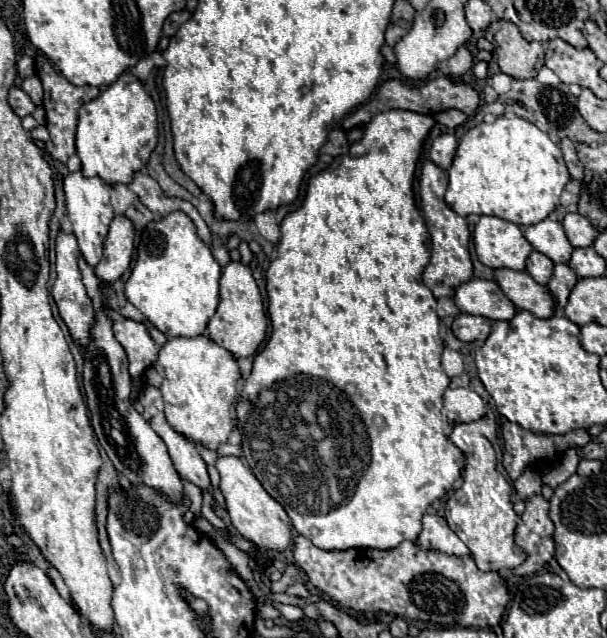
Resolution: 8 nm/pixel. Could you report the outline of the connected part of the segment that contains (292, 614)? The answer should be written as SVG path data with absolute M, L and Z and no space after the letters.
M274 601L272 602L272 606L277 610L280 610L280 612L282 612L282 616L286 616L290 622L298 622L298 620L302 620L302 618L304 618L304 612L302 612L299 607L284 605Z

